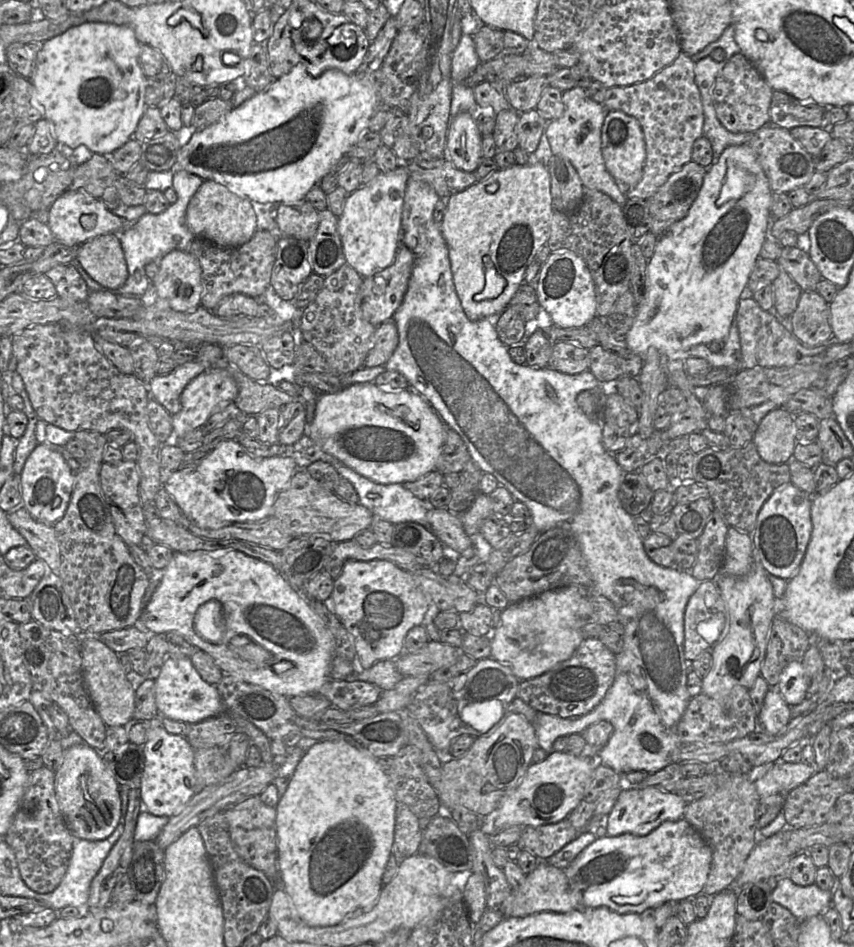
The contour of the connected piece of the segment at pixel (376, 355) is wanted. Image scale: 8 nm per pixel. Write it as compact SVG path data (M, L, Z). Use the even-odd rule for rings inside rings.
M392 318L378 325L369 339L369 349L363 366L384 365L395 350L397 341L397 327Z

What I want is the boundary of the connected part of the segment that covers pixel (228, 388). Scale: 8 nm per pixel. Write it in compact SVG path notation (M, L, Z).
M211 367L195 377L183 390L180 410L172 415L173 434L180 438L196 428L203 427L216 411L234 405L238 387L231 372L227 369Z

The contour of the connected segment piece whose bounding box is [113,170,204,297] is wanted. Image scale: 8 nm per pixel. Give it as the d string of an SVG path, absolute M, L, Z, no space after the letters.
M184 170L174 173L172 187L178 196L175 203L170 204L168 209L160 214L147 212L124 231L113 233L117 234L120 240L128 270L125 284L114 291L116 294L133 297L143 296L150 286L150 280L145 272L148 263L160 262L166 254L173 250L190 251L195 235L186 225L186 210L189 201L198 191L203 181L201 177Z

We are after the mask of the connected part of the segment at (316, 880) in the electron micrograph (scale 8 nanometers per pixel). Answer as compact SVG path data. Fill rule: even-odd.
M345 740L317 741L309 747L299 761L284 795L276 806L277 850L279 883L290 896L299 917L309 926L334 926L347 918L358 916L373 907L381 893L382 877L392 853L394 843L397 800L387 773L371 758L370 753L361 753Z

